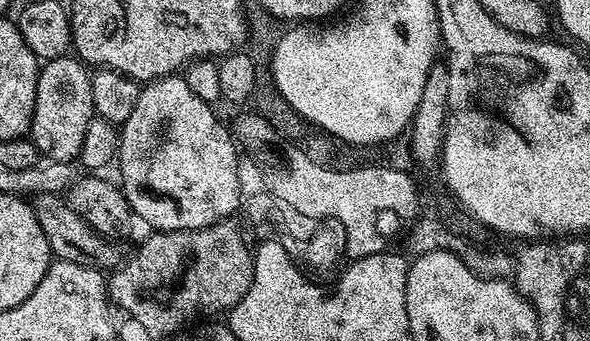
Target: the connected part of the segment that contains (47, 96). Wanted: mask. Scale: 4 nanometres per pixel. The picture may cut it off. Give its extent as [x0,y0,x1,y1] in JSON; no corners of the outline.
[30,55,95,163]

